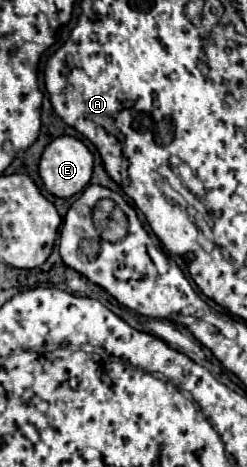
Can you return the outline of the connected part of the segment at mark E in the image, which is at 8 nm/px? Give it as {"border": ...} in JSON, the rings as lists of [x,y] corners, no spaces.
{"border":[[[58,137],[42,153],[40,177],[56,197],[72,197],[84,191],[94,169],[94,155],[76,137]]]}

